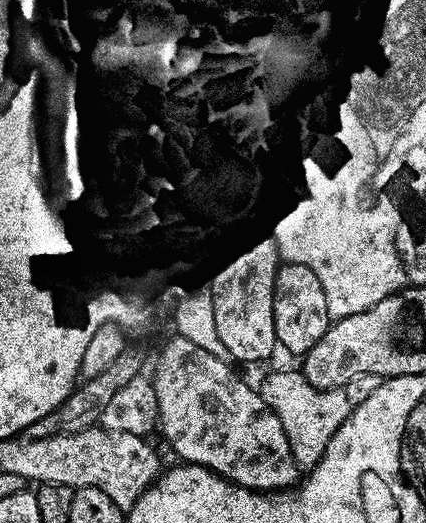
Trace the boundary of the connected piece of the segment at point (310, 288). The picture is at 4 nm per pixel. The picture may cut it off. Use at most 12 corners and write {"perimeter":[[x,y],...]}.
{"perimeter":[[311,268],[277,272],[277,345],[303,356],[328,332]]}

